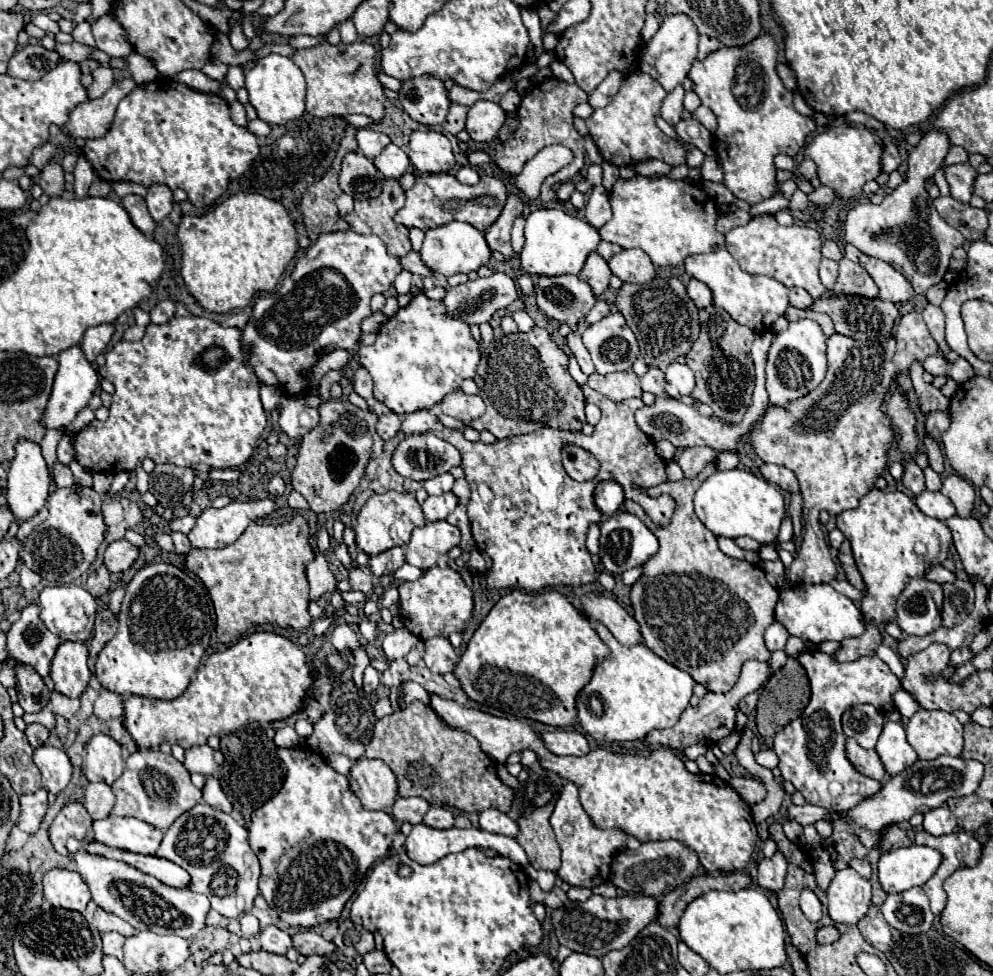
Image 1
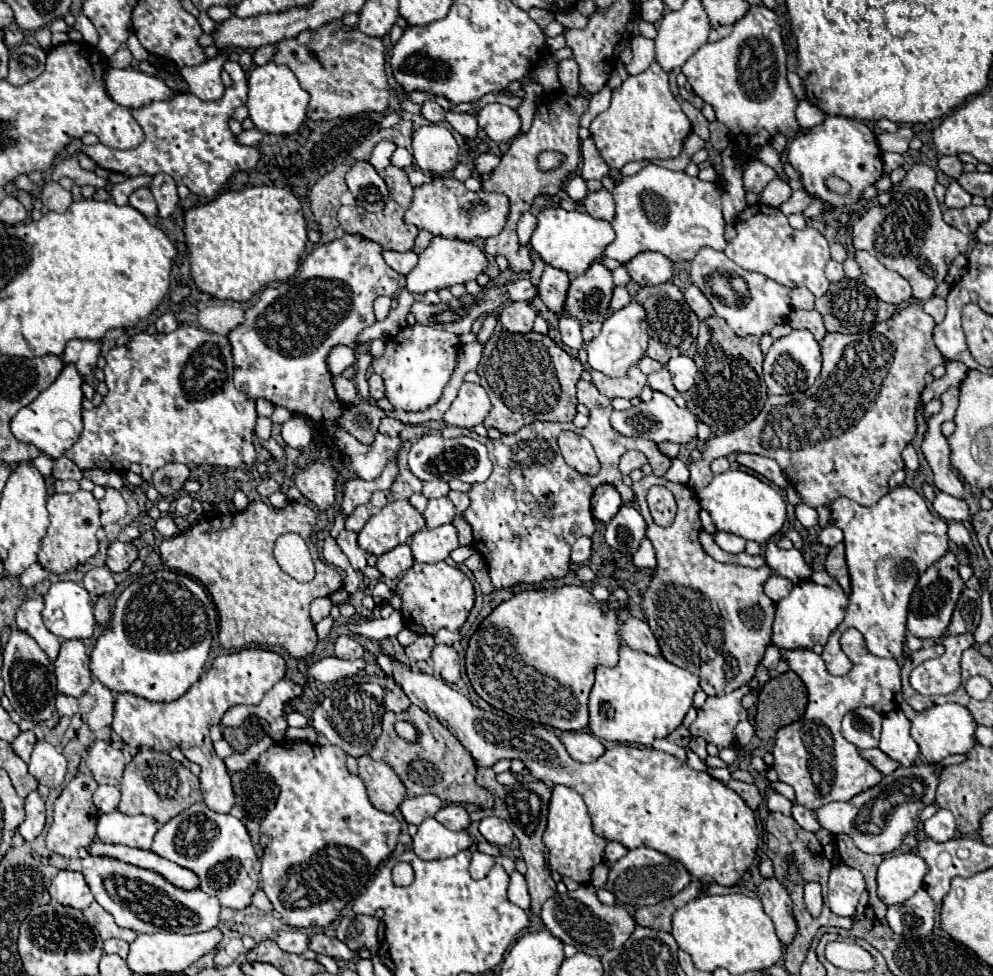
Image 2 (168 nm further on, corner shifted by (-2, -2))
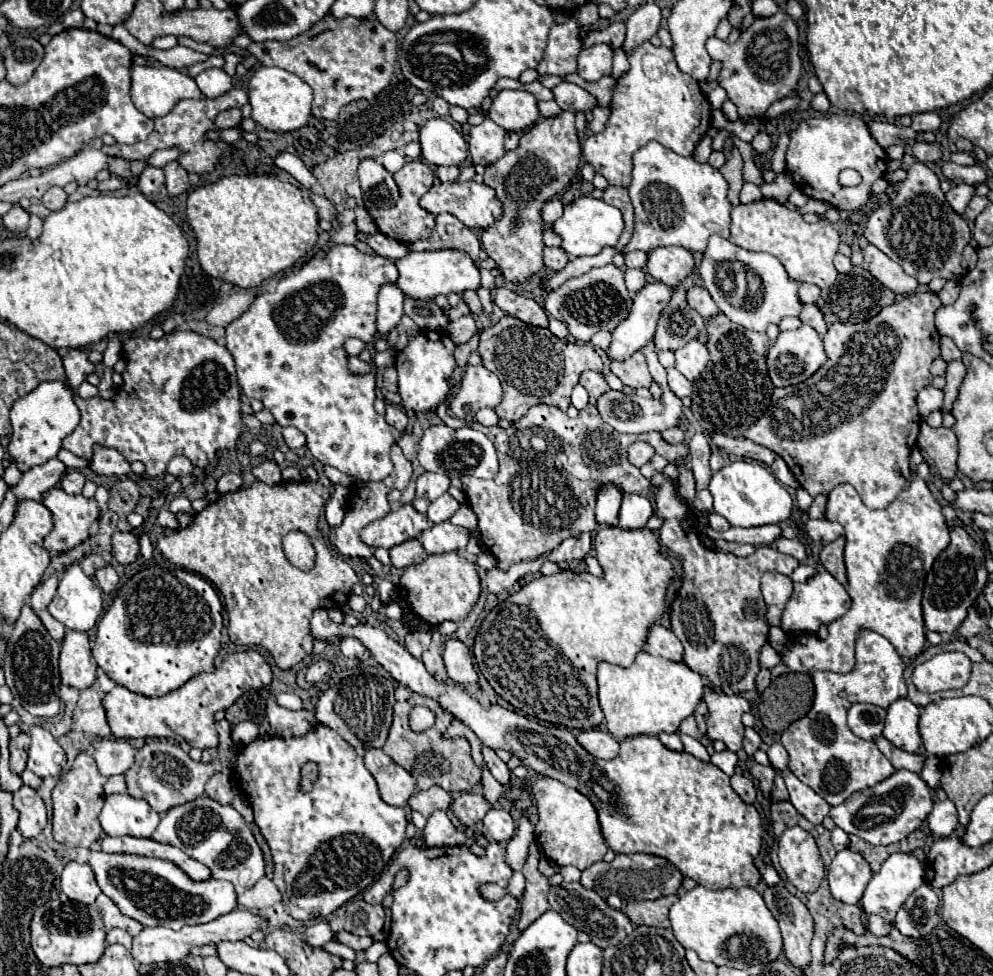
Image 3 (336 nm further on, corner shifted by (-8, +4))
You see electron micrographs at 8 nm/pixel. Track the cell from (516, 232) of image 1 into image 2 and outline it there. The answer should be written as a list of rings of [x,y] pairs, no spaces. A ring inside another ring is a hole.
[[[524,212],[520,222],[518,222],[518,240],[520,240],[520,244],[524,244],[524,246],[528,244],[534,226],[536,226],[536,216],[532,212]]]

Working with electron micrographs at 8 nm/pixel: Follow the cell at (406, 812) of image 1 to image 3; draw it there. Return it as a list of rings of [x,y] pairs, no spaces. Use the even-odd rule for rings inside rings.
[[[432,786],[428,790],[418,790],[408,800],[410,808],[418,810],[422,816],[430,816],[434,810],[446,810],[450,806],[450,802],[452,802],[452,796],[440,786]]]

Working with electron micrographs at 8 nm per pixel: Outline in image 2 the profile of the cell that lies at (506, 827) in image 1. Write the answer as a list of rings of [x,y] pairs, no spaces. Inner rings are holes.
[[[488,816],[480,822],[480,834],[496,846],[506,846],[514,840],[514,834],[510,830],[510,826],[506,824],[506,820],[496,818],[496,816]]]

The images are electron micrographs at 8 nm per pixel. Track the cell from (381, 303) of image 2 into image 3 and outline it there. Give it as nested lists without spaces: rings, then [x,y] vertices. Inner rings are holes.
[[[396,284],[382,286],[378,292],[378,334],[388,336],[388,332],[398,326],[402,312],[404,294]]]

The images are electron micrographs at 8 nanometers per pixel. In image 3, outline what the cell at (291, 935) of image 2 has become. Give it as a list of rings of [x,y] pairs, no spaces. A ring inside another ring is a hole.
[[[326,920],[322,922],[316,922],[316,924],[310,924],[304,932],[304,940],[310,944],[310,946],[324,946],[326,942],[330,942],[334,938],[334,932],[330,928],[330,924]]]

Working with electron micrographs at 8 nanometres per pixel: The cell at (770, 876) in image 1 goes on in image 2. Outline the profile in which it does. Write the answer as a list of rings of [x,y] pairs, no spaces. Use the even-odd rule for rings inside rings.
[[[766,878],[758,884],[758,898],[764,904],[764,912],[772,918],[776,934],[784,944],[790,944],[796,934],[796,922],[792,916],[792,900],[778,878]]]

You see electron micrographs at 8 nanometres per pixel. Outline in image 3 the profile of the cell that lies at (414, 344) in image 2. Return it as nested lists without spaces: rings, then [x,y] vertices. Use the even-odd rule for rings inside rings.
[[[418,332],[410,344],[398,352],[398,394],[402,396],[402,406],[414,412],[426,412],[436,408],[448,394],[448,380],[456,366],[454,362],[454,342],[446,332]]]

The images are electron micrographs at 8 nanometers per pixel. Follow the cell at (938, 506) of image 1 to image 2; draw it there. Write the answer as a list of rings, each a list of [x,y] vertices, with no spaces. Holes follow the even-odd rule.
[[[938,492],[934,502],[932,502],[934,510],[938,516],[942,516],[944,520],[952,522],[952,520],[968,520],[968,504],[960,498],[954,498],[950,494],[944,494],[944,492]]]

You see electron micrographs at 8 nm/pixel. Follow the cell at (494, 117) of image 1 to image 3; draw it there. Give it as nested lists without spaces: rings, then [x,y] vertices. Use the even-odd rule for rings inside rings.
[[[502,90],[494,98],[488,116],[504,130],[522,132],[538,120],[538,100],[526,90]]]

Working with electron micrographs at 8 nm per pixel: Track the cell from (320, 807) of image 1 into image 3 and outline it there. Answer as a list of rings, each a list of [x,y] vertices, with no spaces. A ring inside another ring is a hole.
[[[318,724],[304,736],[294,738],[254,738],[238,750],[234,772],[244,794],[250,798],[254,822],[270,846],[274,858],[274,884],[282,894],[288,914],[296,920],[308,922],[314,918],[326,918],[344,902],[360,894],[382,874],[406,838],[406,812],[380,798],[376,780],[364,766],[364,760],[352,746],[348,746],[348,742],[344,742],[344,738],[340,738],[340,734],[336,734],[336,730],[328,730],[328,726]],[[306,762],[318,762],[322,766],[310,792],[302,792],[300,788],[300,770]]]

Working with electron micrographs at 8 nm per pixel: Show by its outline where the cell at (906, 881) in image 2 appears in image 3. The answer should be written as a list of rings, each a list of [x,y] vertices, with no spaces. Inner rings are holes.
[[[890,854],[886,858],[886,862],[882,864],[880,872],[876,872],[872,876],[872,880],[868,882],[864,896],[860,900],[860,906],[866,914],[878,914],[886,920],[894,920],[896,912],[900,910],[900,906],[904,904],[904,900],[908,898],[908,894],[912,894],[918,886],[924,884],[924,866],[916,860],[916,856],[912,854]]]

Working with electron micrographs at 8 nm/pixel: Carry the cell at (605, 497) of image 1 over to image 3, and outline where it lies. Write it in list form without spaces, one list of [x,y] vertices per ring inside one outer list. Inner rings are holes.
[[[606,484],[598,490],[598,502],[596,502],[596,520],[598,524],[608,524],[616,526],[618,522],[618,512],[620,512],[620,502],[622,502],[622,492]]]

